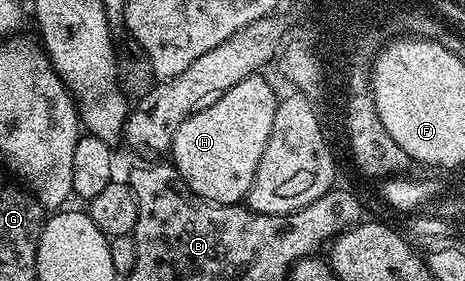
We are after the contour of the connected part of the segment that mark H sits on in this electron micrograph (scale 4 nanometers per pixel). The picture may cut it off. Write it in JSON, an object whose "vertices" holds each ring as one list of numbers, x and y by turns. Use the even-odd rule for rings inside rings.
{"vertices":[[257,73,238,81,210,109,202,109,202,113,194,113,194,117,182,121,172,142,170,162,198,197,212,203,237,205,247,200,258,173,258,161,262,161,262,149,270,141,278,102,278,94,264,77]]}

